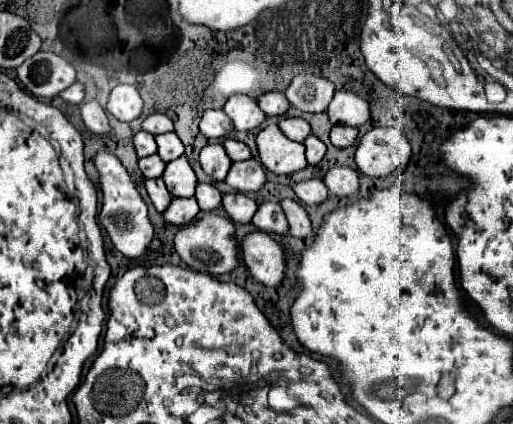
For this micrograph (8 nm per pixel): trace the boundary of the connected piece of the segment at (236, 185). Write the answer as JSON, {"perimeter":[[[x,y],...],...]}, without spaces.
{"perimeter":[[[256,159],[238,161],[238,163],[232,163],[226,183],[236,191],[250,193],[250,191],[260,189],[266,183],[266,173],[264,173],[264,167],[260,165],[260,161],[256,161]]]}

